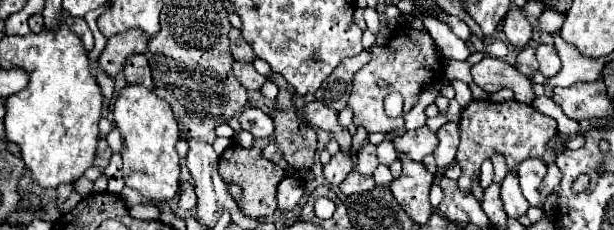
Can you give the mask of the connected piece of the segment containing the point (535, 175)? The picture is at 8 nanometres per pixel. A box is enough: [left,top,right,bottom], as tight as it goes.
[518,157,546,207]

